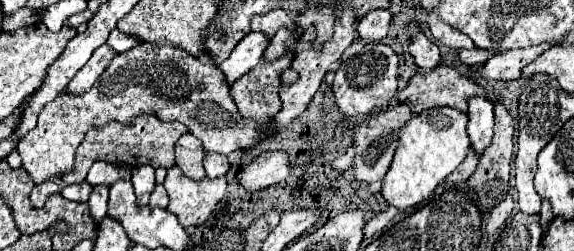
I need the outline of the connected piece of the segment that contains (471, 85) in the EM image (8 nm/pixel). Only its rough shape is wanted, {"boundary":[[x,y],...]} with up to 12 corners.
{"boundary":[[451,66],[417,72],[399,92],[413,114],[433,106],[467,110],[485,96]]}

